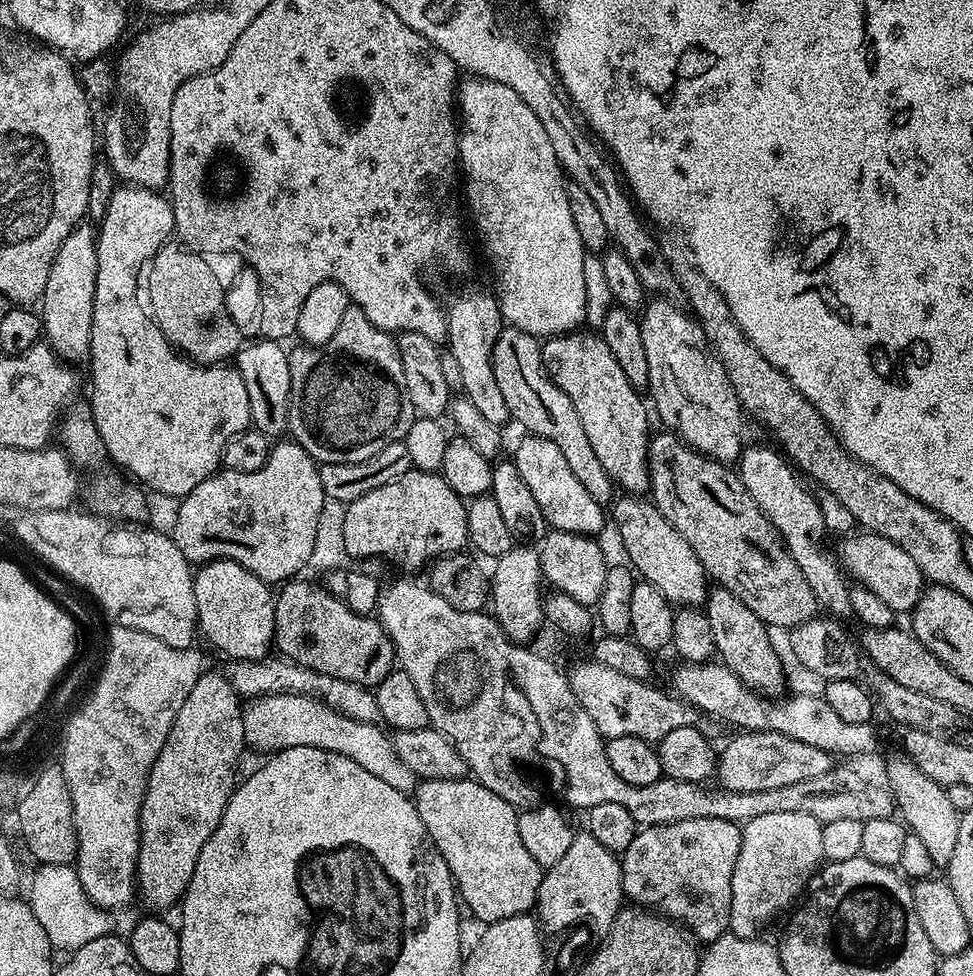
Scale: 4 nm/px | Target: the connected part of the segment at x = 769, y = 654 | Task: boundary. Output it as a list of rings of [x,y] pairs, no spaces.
[[[719,586],[709,591],[702,611],[710,622],[710,634],[716,647],[715,655],[719,663],[725,664],[753,692],[772,698],[785,691],[783,690],[784,664],[780,661],[771,638],[768,637],[770,628],[764,624],[762,618],[758,618],[758,615],[736,598],[730,590]]]

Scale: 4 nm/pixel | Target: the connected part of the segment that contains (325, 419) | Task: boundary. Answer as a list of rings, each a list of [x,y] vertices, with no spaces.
[[[350,306],[321,360],[319,351],[299,347],[288,352],[288,432],[317,465],[366,462],[390,442],[404,439],[414,413],[402,380],[402,358],[389,333],[374,326],[360,308]]]

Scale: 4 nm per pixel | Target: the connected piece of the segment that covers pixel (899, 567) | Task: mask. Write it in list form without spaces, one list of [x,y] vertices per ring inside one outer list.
[[[860,530],[855,534],[845,535],[841,540],[844,541],[841,542],[840,554],[838,553],[840,568],[859,587],[868,588],[874,594],[878,594],[878,598],[882,598],[882,602],[886,602],[886,606],[890,606],[892,612],[911,613],[926,587],[922,570],[918,570],[914,558],[910,558],[910,554],[902,550],[902,546],[890,542],[890,538],[882,538],[876,532]]]

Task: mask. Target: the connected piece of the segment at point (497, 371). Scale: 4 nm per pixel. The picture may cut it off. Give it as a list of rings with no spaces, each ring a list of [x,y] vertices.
[[[511,326],[501,331],[496,345],[492,347],[494,378],[498,378],[509,417],[513,421],[517,420],[525,428],[525,433],[554,442],[554,446],[562,450],[570,470],[578,477],[578,483],[590,493],[590,498],[594,498],[594,502],[598,502],[598,506],[605,510],[611,509],[614,504],[612,479],[603,469],[602,462],[598,462],[594,449],[586,439],[586,430],[582,430],[582,421],[578,419],[578,410],[574,410],[574,402],[570,402],[570,398],[566,398],[566,394],[558,390],[558,386],[544,371],[540,357],[541,347],[541,341],[537,337]]]

